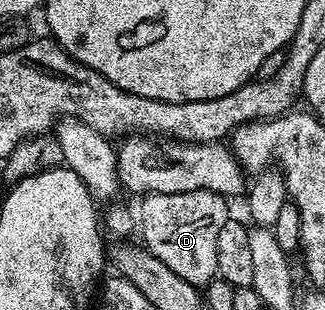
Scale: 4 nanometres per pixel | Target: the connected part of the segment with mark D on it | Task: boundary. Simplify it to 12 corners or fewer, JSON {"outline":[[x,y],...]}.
{"outline":[[209,190],[145,194],[138,234],[174,276],[203,288],[230,217]]}

